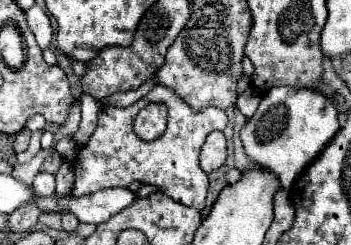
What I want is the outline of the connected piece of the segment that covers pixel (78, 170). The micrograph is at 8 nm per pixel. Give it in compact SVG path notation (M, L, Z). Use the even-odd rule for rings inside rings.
M155 85L145 97L141 97L137 103L125 109L107 105L99 113L95 133L91 135L89 143L81 149L79 157L73 163L75 181L71 189L71 197L77 199L105 187L117 187L117 185L127 187L133 181L141 181L141 183L159 185L161 191L173 197L177 203L203 211L209 179L199 165L199 153L207 135L211 131L225 129L225 125L227 125L227 113L223 109L203 107L195 111L167 85ZM151 101L167 103L169 119L167 119L167 131L163 133L163 137L145 143L133 133L133 119L139 113L139 109Z

